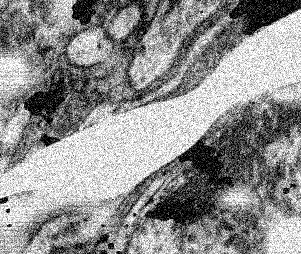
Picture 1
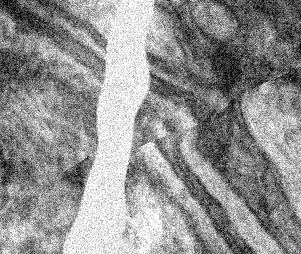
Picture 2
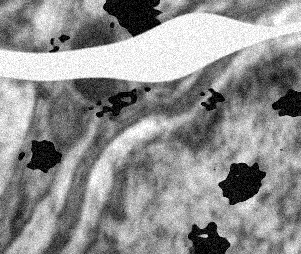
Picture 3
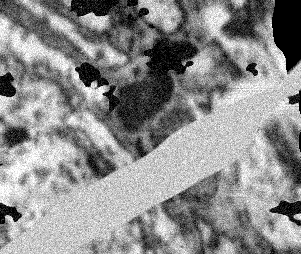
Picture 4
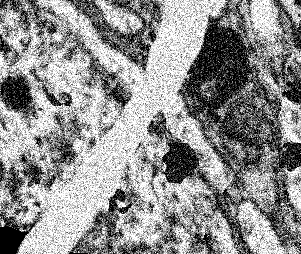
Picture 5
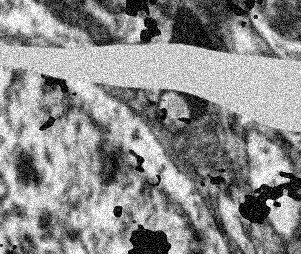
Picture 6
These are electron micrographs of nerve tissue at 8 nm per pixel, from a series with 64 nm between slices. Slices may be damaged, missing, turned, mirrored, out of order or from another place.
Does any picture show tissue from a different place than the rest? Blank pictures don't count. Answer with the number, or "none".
none

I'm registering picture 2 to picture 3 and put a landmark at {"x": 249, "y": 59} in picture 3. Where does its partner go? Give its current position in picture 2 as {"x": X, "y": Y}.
{"x": 36, "y": 45}

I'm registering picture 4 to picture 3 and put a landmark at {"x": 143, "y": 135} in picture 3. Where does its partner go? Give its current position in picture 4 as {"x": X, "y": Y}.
{"x": 101, "y": 142}

